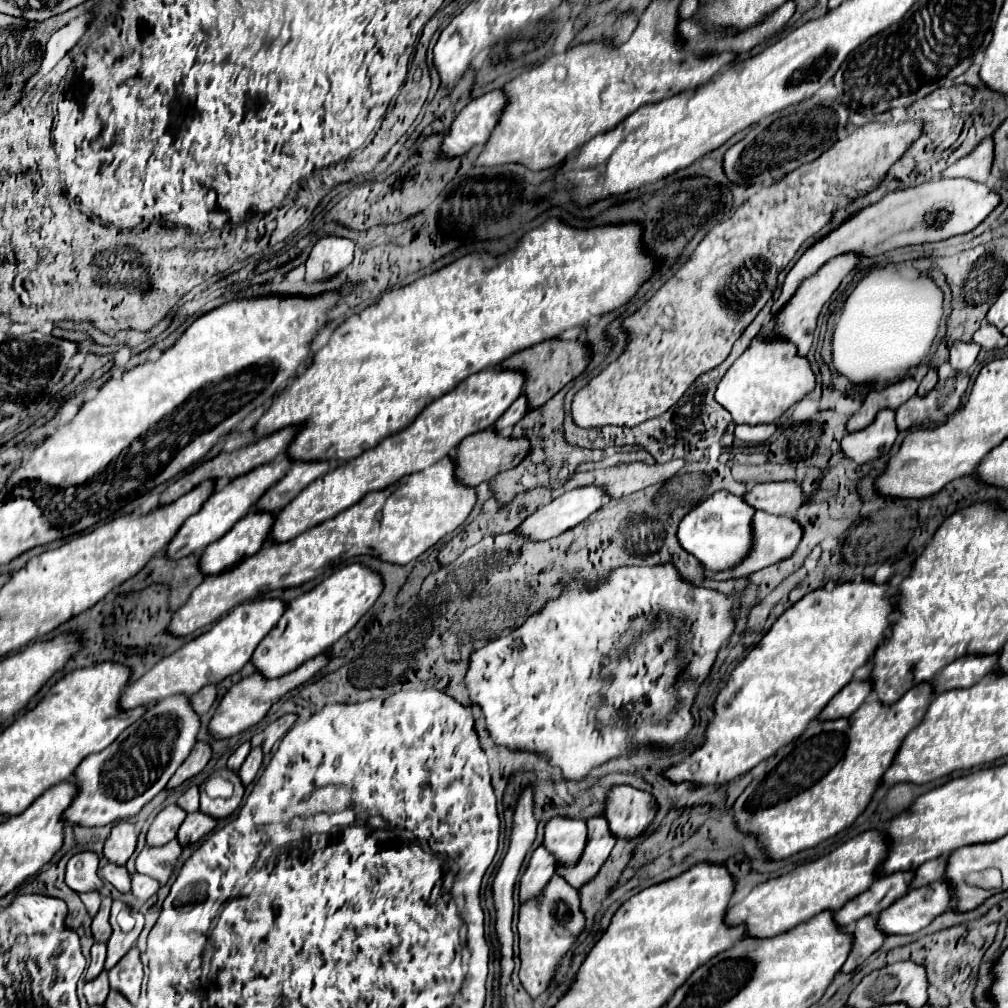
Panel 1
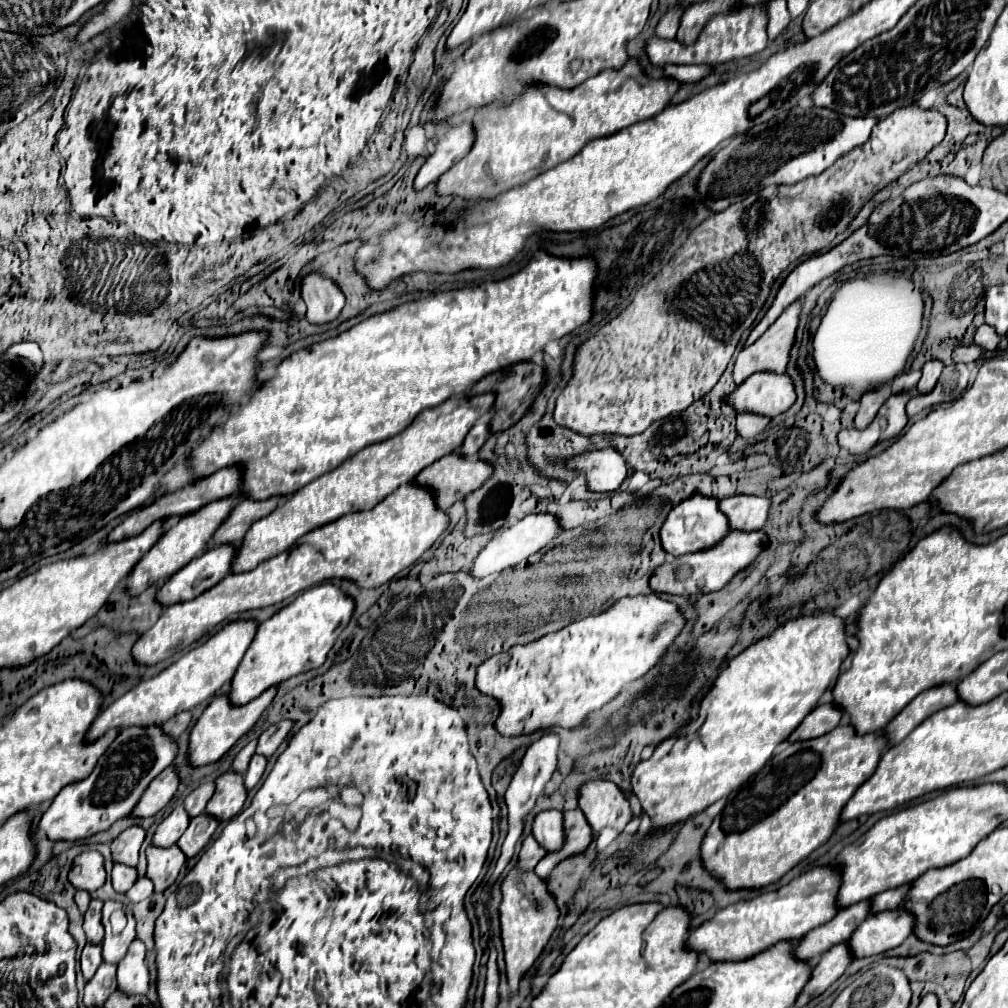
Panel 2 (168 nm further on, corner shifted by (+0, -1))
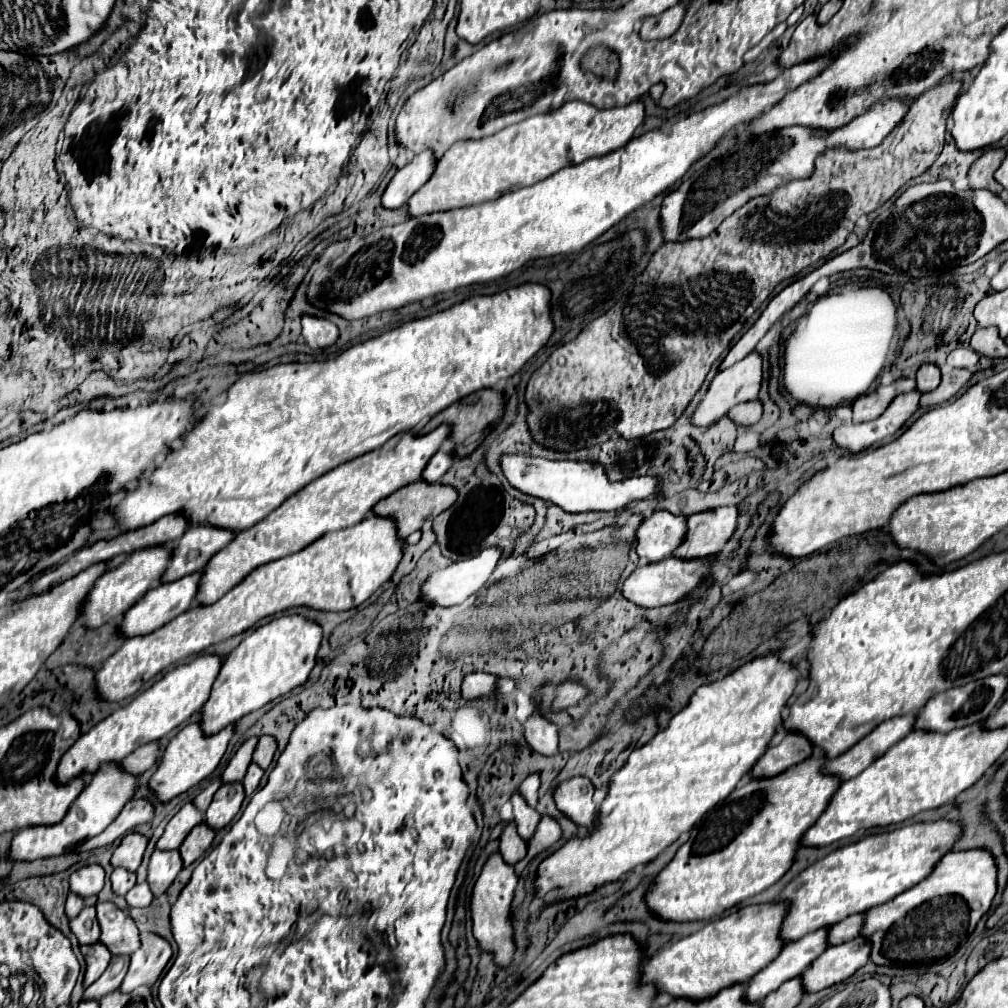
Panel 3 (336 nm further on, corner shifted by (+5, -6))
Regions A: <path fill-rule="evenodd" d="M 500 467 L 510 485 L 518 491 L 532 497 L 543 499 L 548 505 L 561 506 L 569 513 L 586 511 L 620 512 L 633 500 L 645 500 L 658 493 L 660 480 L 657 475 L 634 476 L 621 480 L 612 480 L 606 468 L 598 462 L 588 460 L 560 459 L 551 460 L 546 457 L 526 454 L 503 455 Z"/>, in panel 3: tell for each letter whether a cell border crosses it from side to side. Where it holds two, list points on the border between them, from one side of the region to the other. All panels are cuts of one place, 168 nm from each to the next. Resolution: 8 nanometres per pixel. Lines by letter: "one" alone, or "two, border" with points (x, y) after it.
A: one

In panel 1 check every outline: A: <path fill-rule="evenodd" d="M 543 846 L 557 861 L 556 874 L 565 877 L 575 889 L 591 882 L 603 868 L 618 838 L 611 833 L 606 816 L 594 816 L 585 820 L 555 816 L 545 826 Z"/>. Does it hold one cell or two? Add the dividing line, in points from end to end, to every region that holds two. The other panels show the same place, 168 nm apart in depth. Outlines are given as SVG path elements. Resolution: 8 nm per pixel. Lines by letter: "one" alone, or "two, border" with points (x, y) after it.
A: two, border (586, 821), (587, 843), (581, 857), (573, 867), (557, 866)

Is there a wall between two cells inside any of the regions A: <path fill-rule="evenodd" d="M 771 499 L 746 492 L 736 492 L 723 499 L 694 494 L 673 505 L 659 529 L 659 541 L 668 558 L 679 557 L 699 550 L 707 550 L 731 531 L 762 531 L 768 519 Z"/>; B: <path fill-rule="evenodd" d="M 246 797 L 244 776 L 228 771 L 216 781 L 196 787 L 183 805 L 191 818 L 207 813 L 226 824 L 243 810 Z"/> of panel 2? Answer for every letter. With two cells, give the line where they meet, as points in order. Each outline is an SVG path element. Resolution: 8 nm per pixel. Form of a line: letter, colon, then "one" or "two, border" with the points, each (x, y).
A: two, border (719, 499), (716, 502), (716, 507), (727, 520), (727, 526), (730, 531)
B: two, border (215, 781), (214, 793), (205, 806), (205, 812)

